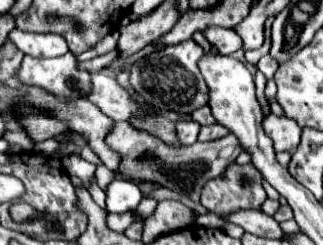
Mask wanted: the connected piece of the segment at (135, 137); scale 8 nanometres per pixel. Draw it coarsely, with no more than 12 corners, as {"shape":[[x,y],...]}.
{"shape":[[113,121],[115,177],[199,203],[205,181],[243,151],[235,135],[167,147]]}

